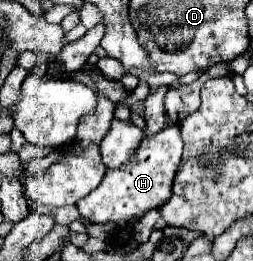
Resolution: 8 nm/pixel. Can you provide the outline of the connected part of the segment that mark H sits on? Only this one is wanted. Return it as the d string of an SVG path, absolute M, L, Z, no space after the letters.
M176 125L162 129L160 133L146 137L136 157L124 165L124 169L108 169L102 183L76 205L80 215L94 223L114 223L114 237L120 243L128 243L134 233L134 221L148 209L156 209L172 195L172 181L182 157L182 137Z

